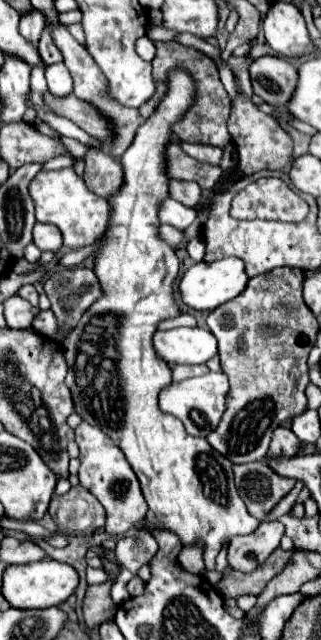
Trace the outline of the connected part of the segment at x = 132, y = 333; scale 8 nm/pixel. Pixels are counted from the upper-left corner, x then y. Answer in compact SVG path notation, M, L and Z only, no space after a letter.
M174 70L170 74L168 94L160 102L156 114L146 120L146 124L136 132L134 142L122 154L120 162L124 168L124 186L108 200L112 206L112 218L108 228L108 238L100 254L96 254L94 272L104 288L104 298L96 300L80 318L76 328L64 338L62 352L68 362L66 386L72 392L74 410L96 428L104 430L112 442L124 452L132 470L136 472L142 494L148 502L148 514L144 518L144 530L170 530L174 532L182 546L194 546L198 540L204 542L204 564L206 570L214 570L214 560L228 540L234 536L250 534L258 528L258 520L252 518L246 510L246 504L238 496L232 476L232 462L222 454L214 452L206 438L190 436L184 424L170 414L164 414L158 408L158 392L170 384L172 372L166 362L162 362L152 348L152 334L158 328L158 322L178 314L178 308L172 298L172 282L178 274L178 258L174 250L158 238L158 204L168 196L168 176L164 170L164 150L170 142L172 124L182 118L186 108L194 102L194 84L192 78Z

